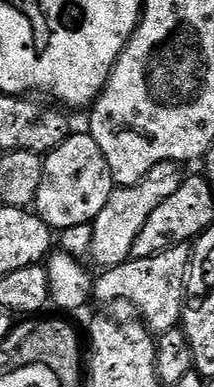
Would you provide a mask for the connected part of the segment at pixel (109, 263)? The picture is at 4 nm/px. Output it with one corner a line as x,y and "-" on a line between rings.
166,161
153,167
153,171
149,171
149,175
135,185
116,187
112,191
109,203
105,203
101,215
97,215
97,219
91,225
93,243
90,256
96,257
101,263
100,266
114,267
131,257
133,239
140,234
145,219
149,219
149,215
153,215
153,211
157,211
157,207
161,207
161,203
165,203
165,199
169,199
169,195
173,195
173,191
177,191
177,187
183,181
184,174
179,173
179,169
178,164

